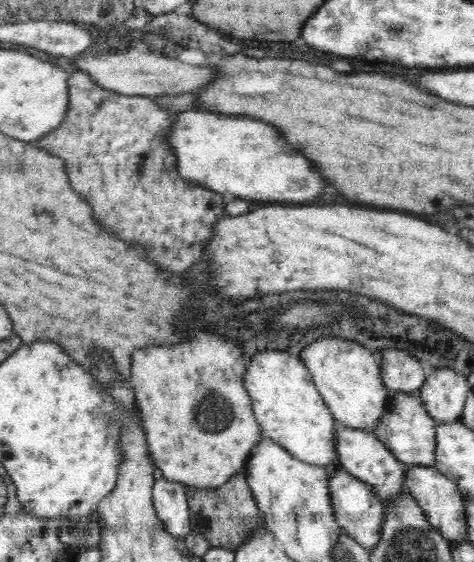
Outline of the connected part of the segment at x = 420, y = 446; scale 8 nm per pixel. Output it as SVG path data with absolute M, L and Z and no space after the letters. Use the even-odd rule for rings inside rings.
M395 391L389 398L387 415L383 415L374 430L374 436L387 447L395 458L405 465L434 466L435 446L437 446L436 422L425 410L419 396Z

